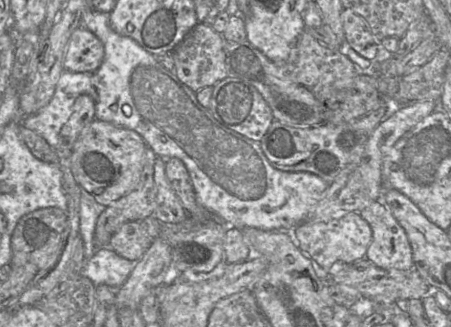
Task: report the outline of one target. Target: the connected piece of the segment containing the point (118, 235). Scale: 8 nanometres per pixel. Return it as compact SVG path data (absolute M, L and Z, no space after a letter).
M130 221L115 232L108 246L119 256L136 263L152 241L143 221Z

